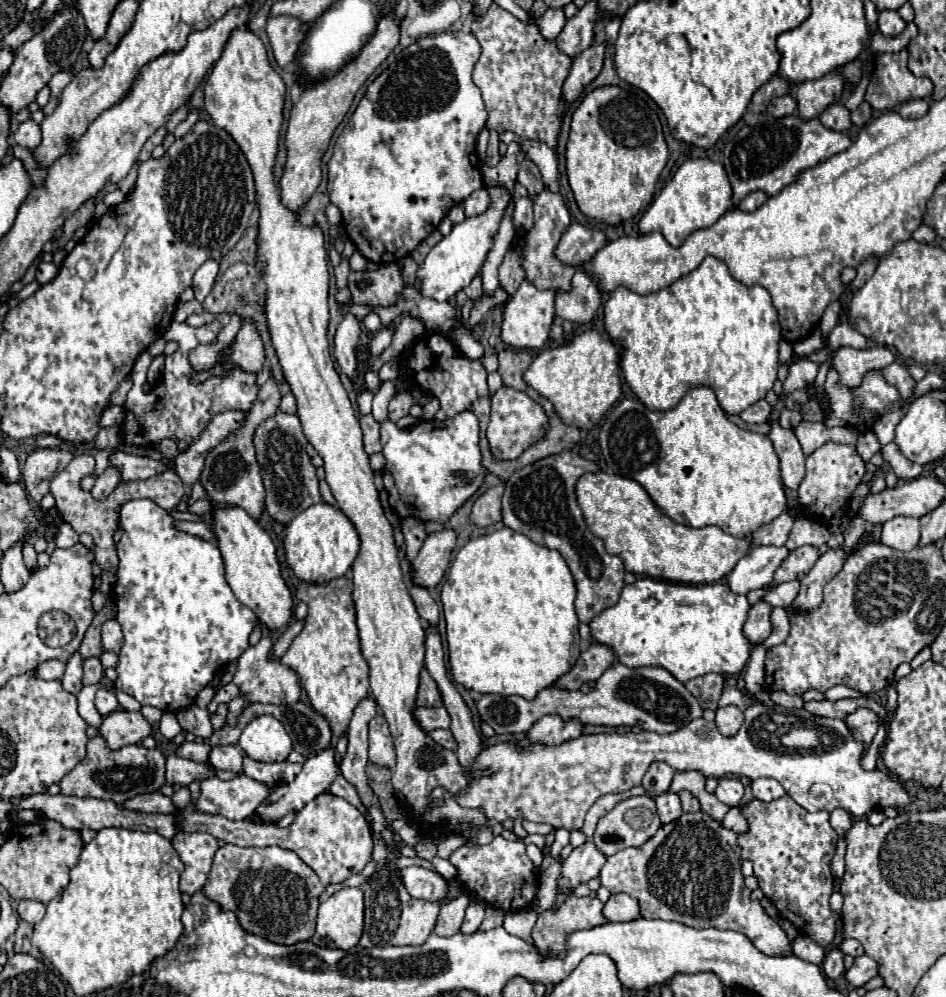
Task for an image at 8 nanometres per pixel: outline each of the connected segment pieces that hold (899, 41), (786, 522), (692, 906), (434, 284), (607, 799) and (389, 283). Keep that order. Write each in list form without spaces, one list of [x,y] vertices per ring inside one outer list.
[[[909,22],[905,32],[893,40],[881,36],[881,32],[875,32],[875,36],[871,40],[871,50],[873,52],[901,52],[901,48],[905,48],[913,38],[917,38],[917,26],[913,22]]]
[[[783,512],[771,524],[761,526],[757,532],[753,532],[749,542],[751,546],[763,546],[763,544],[781,544],[783,546],[789,538],[791,528],[793,528],[793,518],[789,516],[789,512]]]
[[[705,812],[683,814],[673,824],[663,824],[653,840],[647,840],[641,848],[625,848],[625,852],[617,852],[617,856],[607,858],[599,878],[601,886],[605,886],[611,894],[625,892],[637,898],[643,918],[675,920],[691,928],[713,926],[719,930],[735,930],[745,934],[761,952],[769,956],[793,954],[791,940],[781,930],[781,926],[765,914],[759,900],[749,898],[749,890],[745,888],[741,876],[741,848],[737,848],[737,834],[721,828],[721,824]]]
[[[487,186],[493,204],[489,206],[487,212],[483,212],[481,216],[475,218],[467,218],[461,224],[455,224],[451,234],[445,236],[437,246],[431,248],[431,252],[427,254],[427,258],[423,260],[423,264],[419,264],[417,268],[417,280],[419,280],[419,292],[427,298],[433,298],[437,302],[445,302],[449,298],[453,298],[461,288],[469,286],[469,282],[473,280],[475,274],[479,274],[489,250],[493,248],[493,238],[495,232],[499,228],[499,222],[503,218],[503,210],[509,204],[509,192],[505,192],[499,186]]]
[[[639,784],[639,786],[633,786],[631,790],[627,790],[627,792],[619,792],[619,794],[605,794],[605,796],[601,796],[591,808],[589,808],[589,812],[587,812],[587,816],[585,816],[585,824],[583,824],[583,832],[591,838],[593,836],[593,832],[595,832],[595,826],[597,826],[597,820],[599,818],[603,818],[615,804],[619,804],[619,802],[623,802],[623,800],[627,800],[627,798],[631,798],[631,796],[647,796],[647,790]]]
[[[381,264],[379,270],[375,270],[375,272],[369,272],[369,270],[349,272],[349,282],[347,282],[353,304],[367,302],[367,304],[373,304],[373,306],[391,306],[391,304],[395,304],[403,286],[405,286],[403,276],[401,276],[397,264]]]

